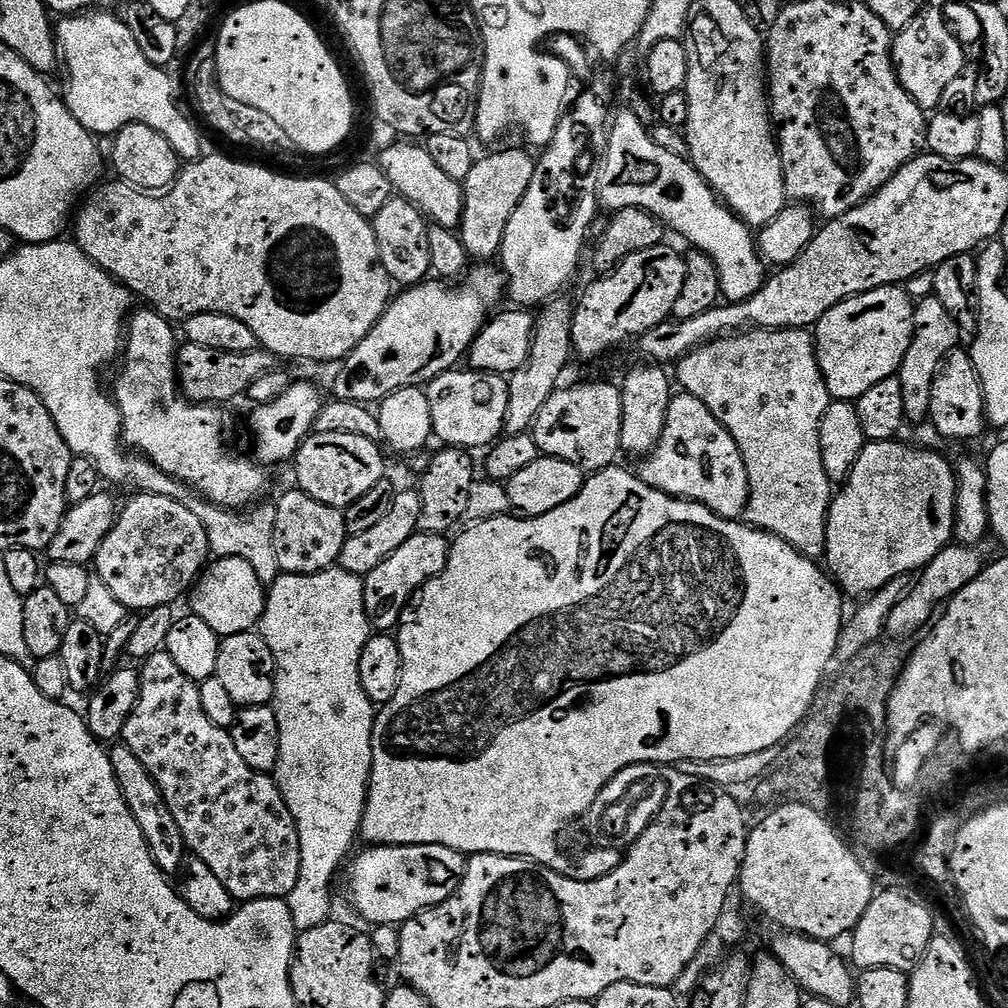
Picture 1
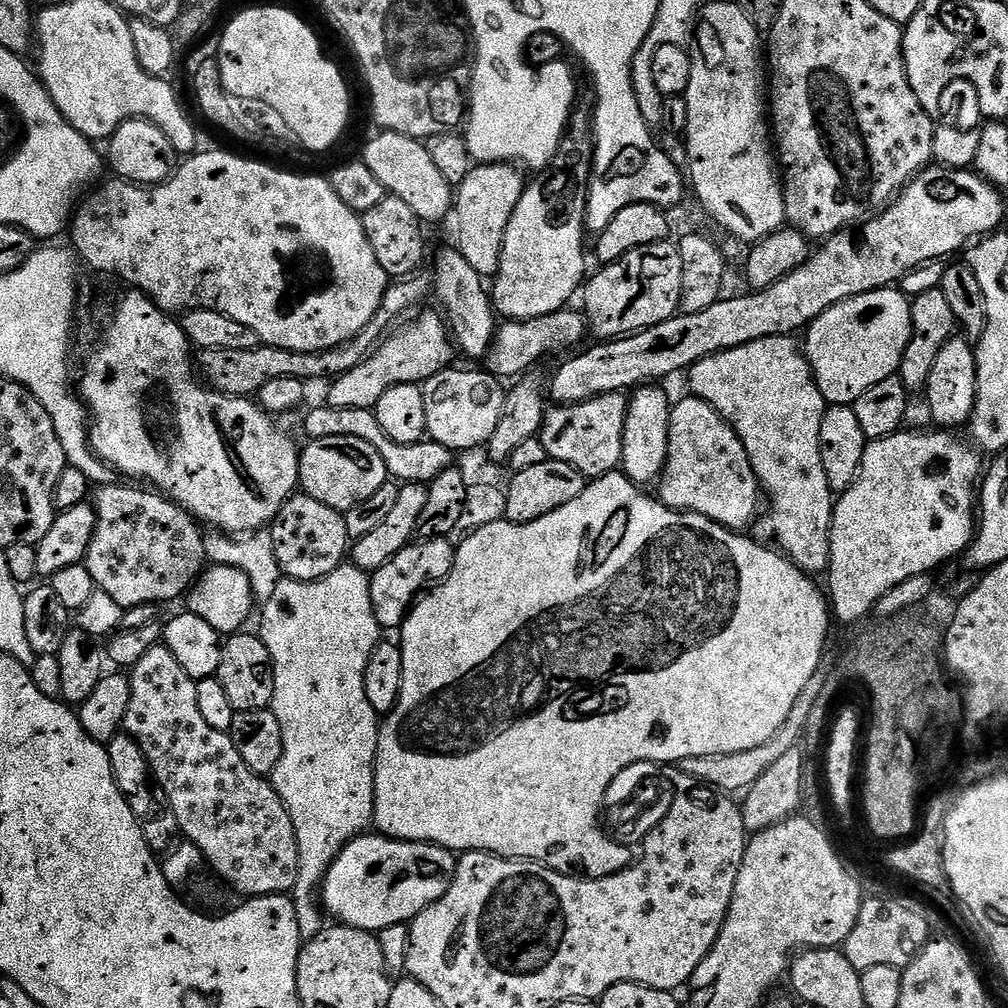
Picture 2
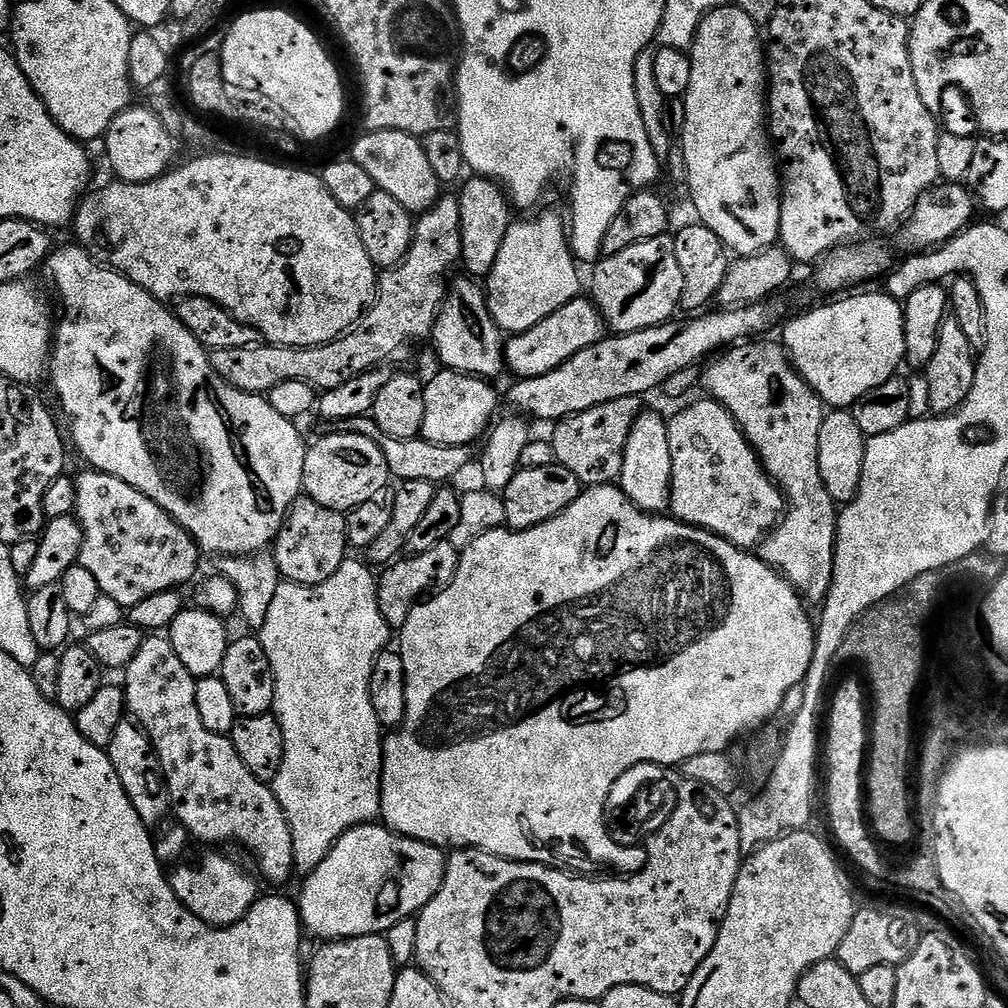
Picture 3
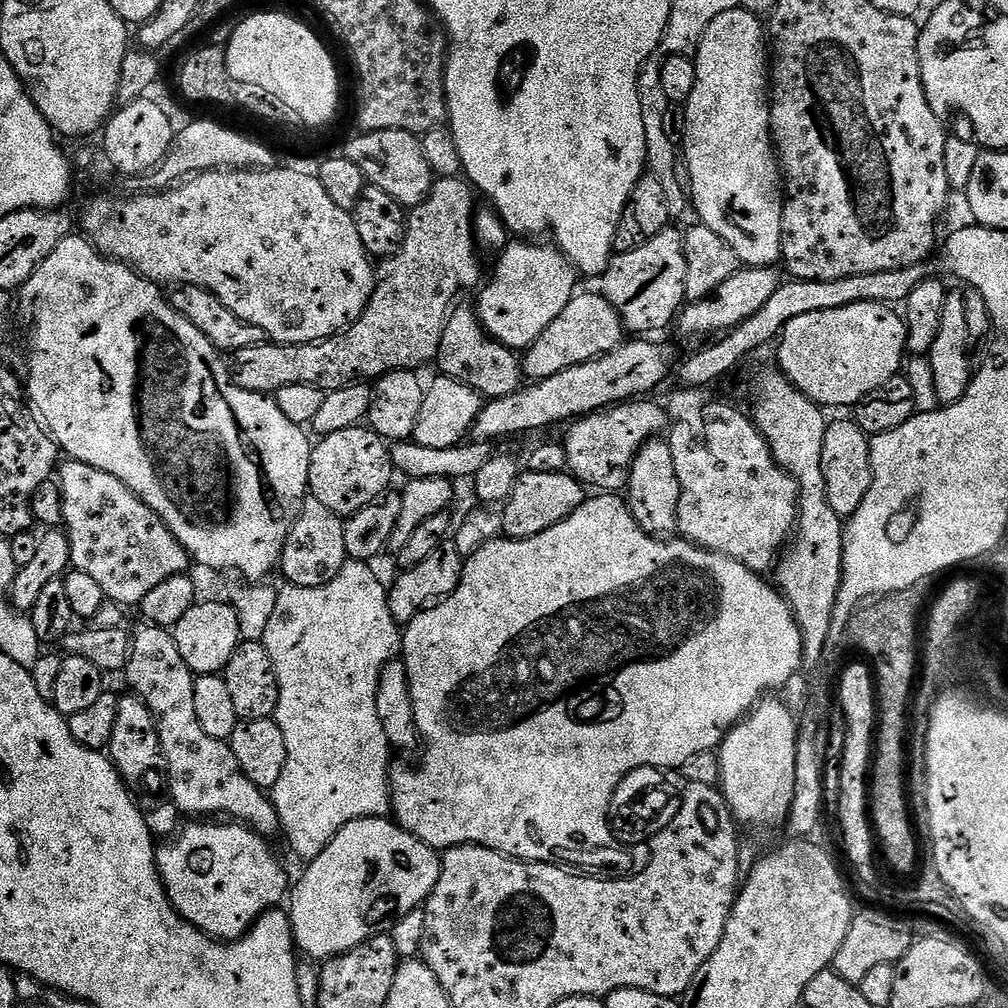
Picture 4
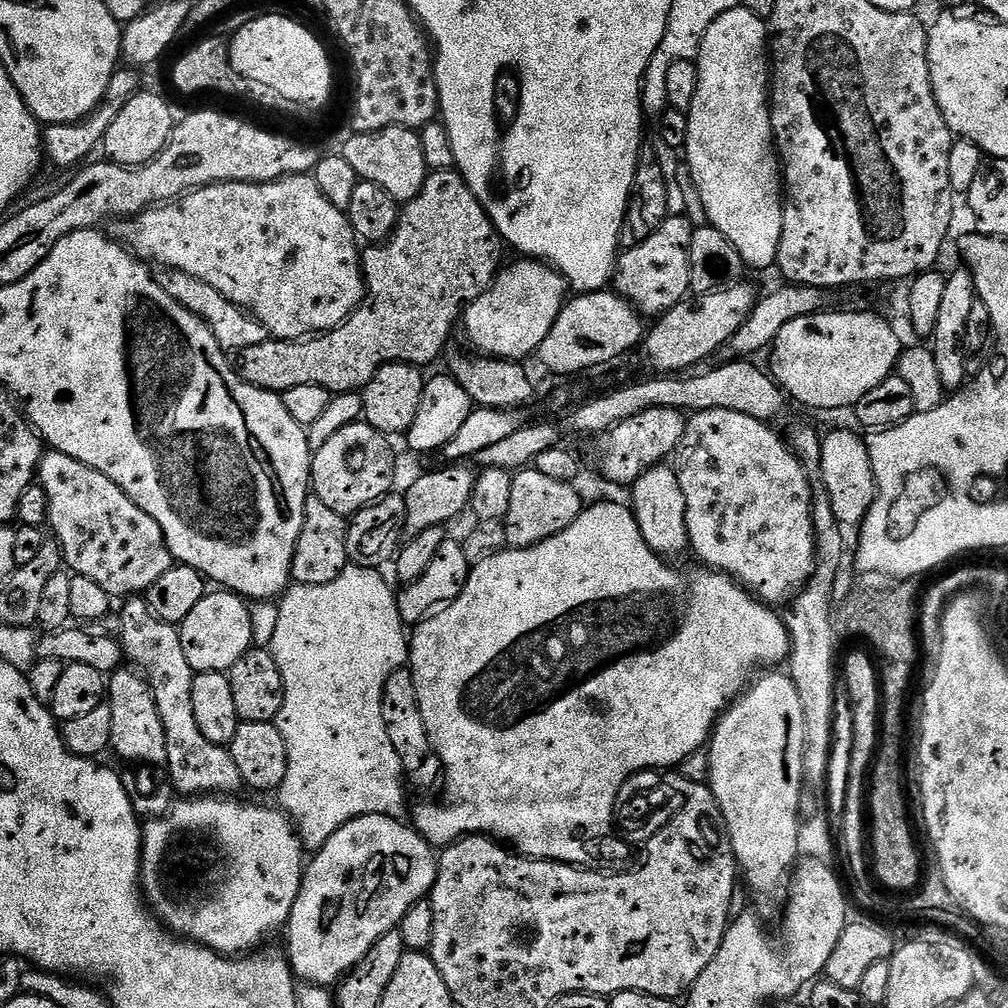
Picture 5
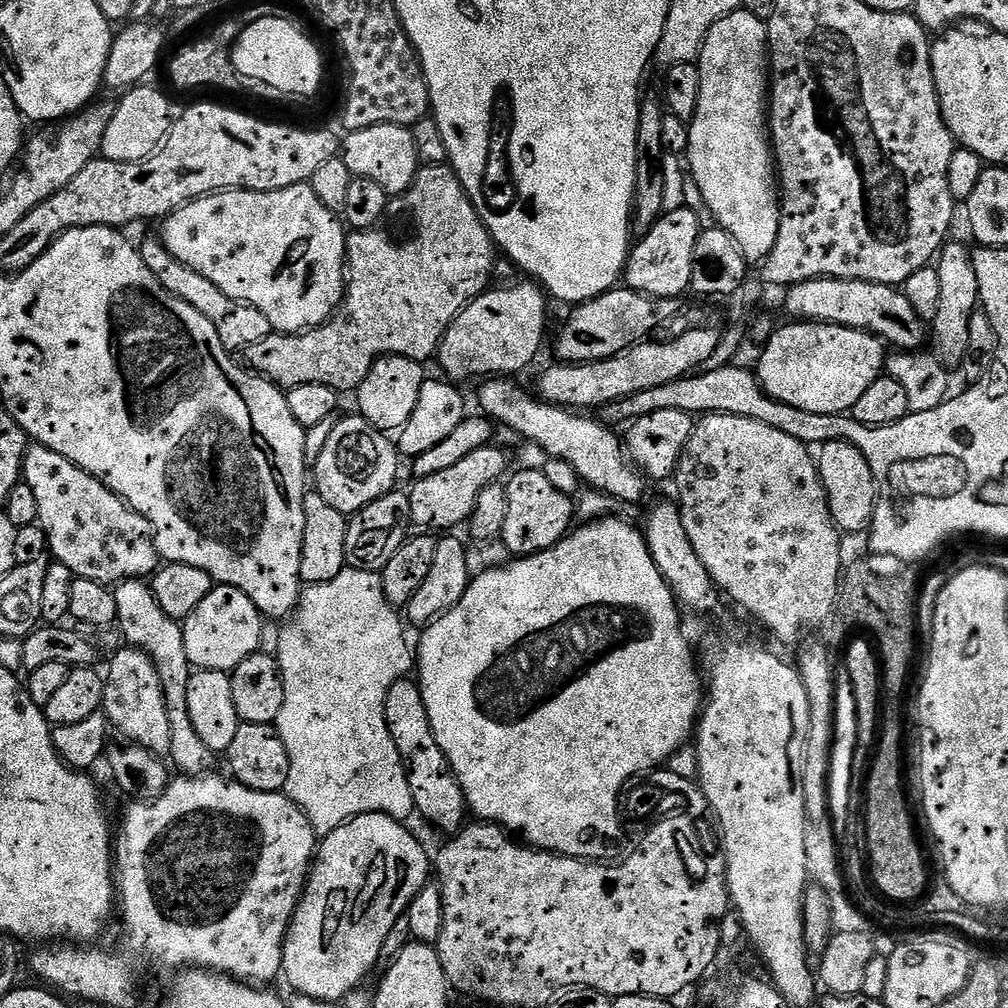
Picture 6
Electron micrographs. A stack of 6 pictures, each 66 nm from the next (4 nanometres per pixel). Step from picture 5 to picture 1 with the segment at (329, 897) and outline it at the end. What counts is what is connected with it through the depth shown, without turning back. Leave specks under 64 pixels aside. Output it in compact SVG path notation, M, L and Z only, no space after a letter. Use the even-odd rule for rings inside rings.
M397 844L395 846L372 846L364 852L356 861L351 861L352 869L348 872L348 892L352 895L352 904L356 907L356 912L364 920L369 920L369 925L375 926L377 924L394 924L402 925L410 918L414 918L422 911L423 908L433 908L442 902L446 902L446 898L450 898L455 892L460 889L460 883L464 877L464 870L466 867L465 853L455 852L453 848L447 848L441 844Z

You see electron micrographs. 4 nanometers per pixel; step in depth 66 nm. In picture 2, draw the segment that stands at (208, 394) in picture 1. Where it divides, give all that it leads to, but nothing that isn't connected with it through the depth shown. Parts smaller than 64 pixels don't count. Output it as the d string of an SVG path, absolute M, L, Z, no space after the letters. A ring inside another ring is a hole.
M424 274L397 279L389 283L376 317L354 339L336 348L325 352L291 352L267 346L254 350L203 350L198 356L199 375L206 381L208 387L216 389L223 396L245 398L255 397L262 390L262 386L266 386L266 382L274 382L274 378L298 378L311 382L320 380L323 376L328 376L327 378L341 376L354 370L354 366L364 363L376 351L378 345L385 339L386 333L393 327L392 320L398 319L407 308L422 303L427 296L430 296L430 280L429 277L427 280Z

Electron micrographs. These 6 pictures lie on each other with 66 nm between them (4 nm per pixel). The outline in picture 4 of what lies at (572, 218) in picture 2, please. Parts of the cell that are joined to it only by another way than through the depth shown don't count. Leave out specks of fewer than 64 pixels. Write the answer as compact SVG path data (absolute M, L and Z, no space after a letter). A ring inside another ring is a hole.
M516 242L520 244L509 243L507 247L499 253L500 261L496 264L496 273L492 276L492 281L485 283L479 289L480 304L478 311L480 313L480 322L484 329L492 335L499 344L513 350L526 350L566 310L566 306L572 301L574 293L577 291L576 279L578 273L572 267L572 263L567 260L559 248L551 243L540 244L544 242Z

